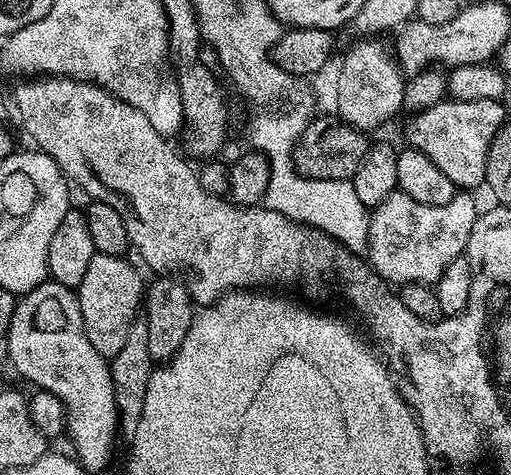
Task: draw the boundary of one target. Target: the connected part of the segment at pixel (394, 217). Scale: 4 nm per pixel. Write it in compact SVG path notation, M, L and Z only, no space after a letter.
M397 190L390 193L386 202L374 209L368 222L366 256L377 274L392 286L435 285L436 280L442 278L442 270L446 270L446 266L450 266L454 258L465 255L468 247L468 239L478 215L475 202L468 196L471 195L457 194L450 202L446 202L446 206L422 206L422 202L414 202L414 198L410 198L404 192Z

